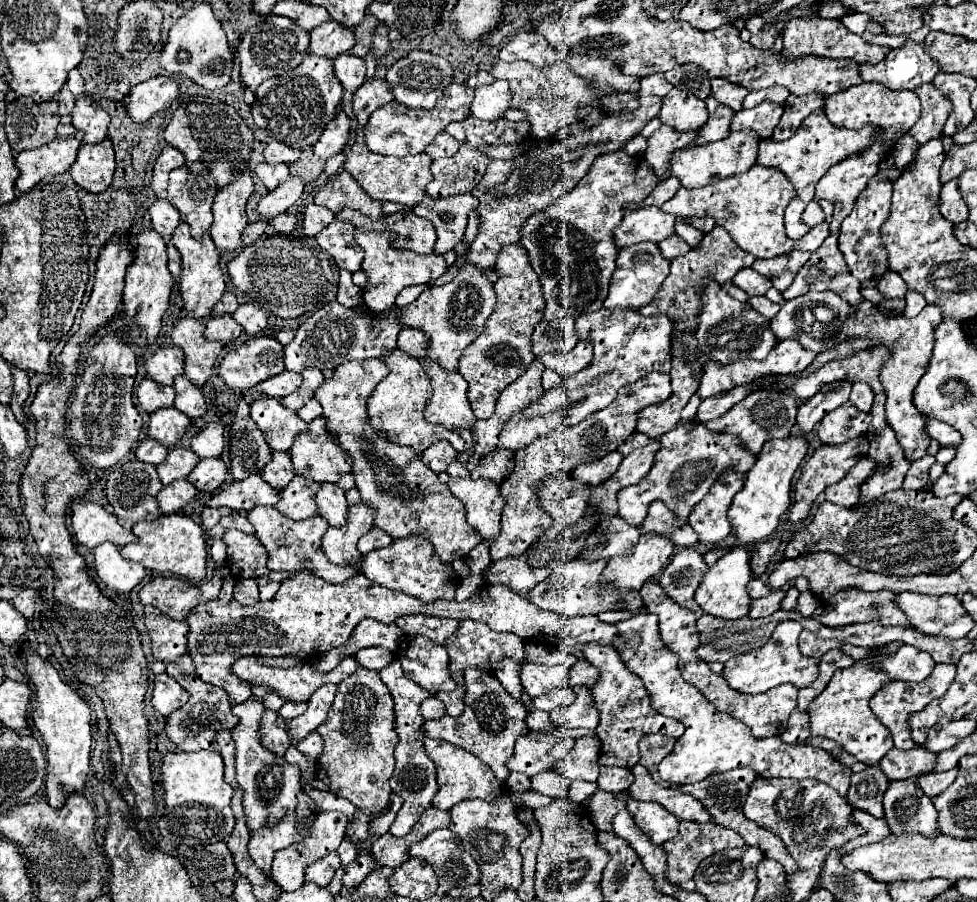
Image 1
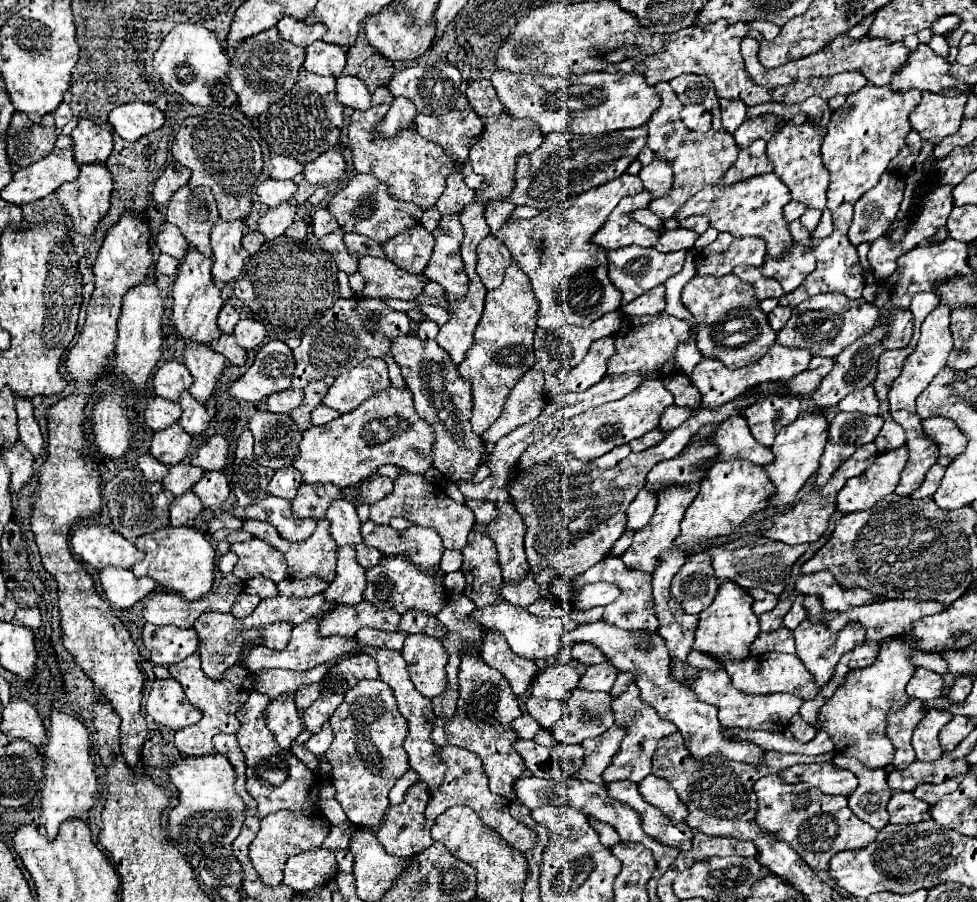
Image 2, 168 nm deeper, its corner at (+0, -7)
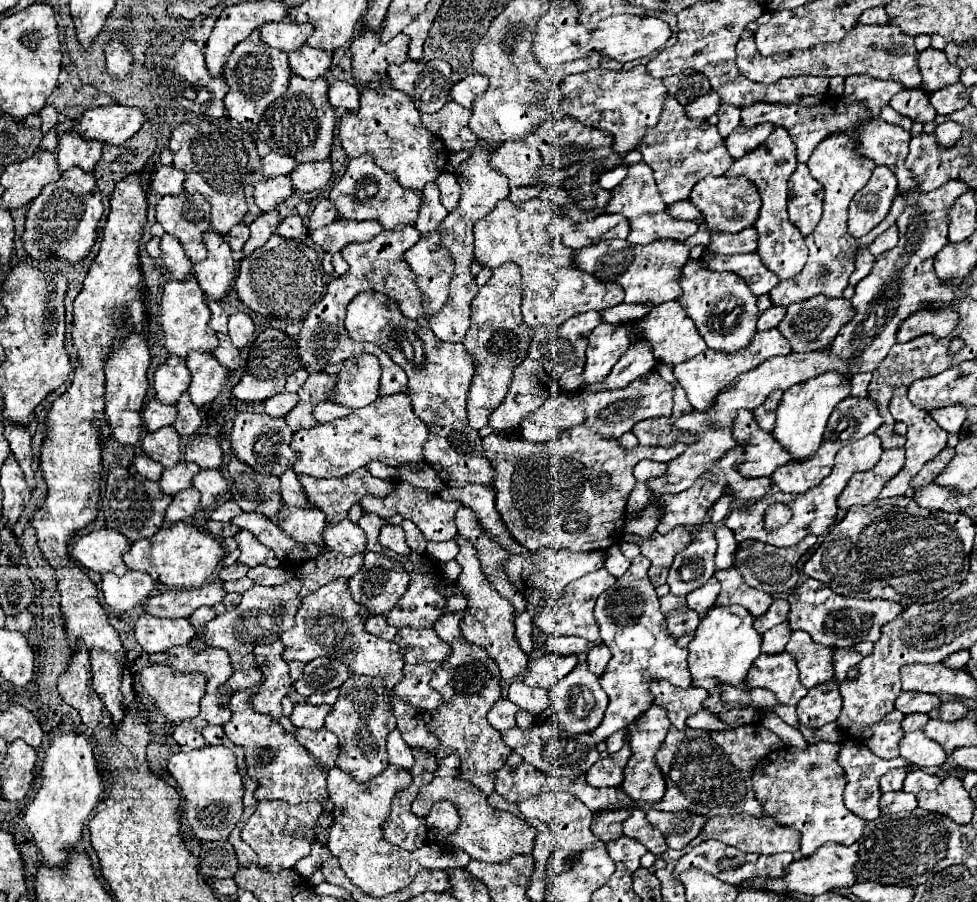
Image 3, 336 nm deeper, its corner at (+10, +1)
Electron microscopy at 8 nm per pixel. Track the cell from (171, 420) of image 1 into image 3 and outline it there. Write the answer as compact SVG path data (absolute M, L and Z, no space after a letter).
M172 426L148 432L142 440L142 452L152 460L158 460L164 468L170 468L180 460L180 436Z

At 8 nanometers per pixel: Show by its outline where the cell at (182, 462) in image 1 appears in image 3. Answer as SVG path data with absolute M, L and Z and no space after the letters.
M180 460L176 466L172 468L166 468L162 472L162 478L160 478L160 488L168 494L168 496L174 496L176 492L180 490L186 490L190 486L190 480L192 476L198 472L198 466L192 464L192 462L186 462L186 460Z

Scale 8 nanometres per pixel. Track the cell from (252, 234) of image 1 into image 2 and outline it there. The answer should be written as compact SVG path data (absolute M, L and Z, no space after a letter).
M256 230L256 232L248 232L248 234L244 234L244 238L242 238L242 246L244 246L244 250L248 252L248 254L254 254L254 252L258 252L260 250L260 246L264 244L264 236Z

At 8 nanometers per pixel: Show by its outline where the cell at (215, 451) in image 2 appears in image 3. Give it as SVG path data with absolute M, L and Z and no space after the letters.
M200 434L194 436L186 446L184 458L188 462L196 462L200 468L218 468L222 464L222 448L216 438Z

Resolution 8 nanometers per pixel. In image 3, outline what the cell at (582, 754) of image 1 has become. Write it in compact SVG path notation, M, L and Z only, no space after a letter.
M636 556L624 576L620 576L616 584L600 596L594 608L594 616L600 626L600 638L612 652L612 660L600 676L600 684L608 694L610 704L600 726L590 732L596 742L602 742L612 732L630 726L642 712L652 706L654 696L648 692L650 680L670 678L670 684L678 688L692 686L692 676L686 662L688 652L684 648L678 648L676 640L668 638L666 620L660 612L656 590L648 580L648 568L650 562L644 556Z

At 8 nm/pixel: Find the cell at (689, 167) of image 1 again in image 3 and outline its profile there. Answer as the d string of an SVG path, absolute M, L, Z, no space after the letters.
M776 126L774 132L768 136L768 140L760 148L756 148L756 152L748 152L748 156L734 160L734 164L726 172L726 176L730 176L730 178L732 176L750 178L756 184L756 188L760 190L762 208L760 208L760 216L754 224L754 228L758 230L758 250L756 252L760 254L764 266L768 266L772 272L776 272L776 276L780 280L788 280L788 278L796 276L804 268L806 256L808 256L804 238L802 238L800 230L796 226L792 226L792 222L788 222L788 212L786 212L788 178L794 170L796 170L796 146L790 140L788 132L780 126Z

